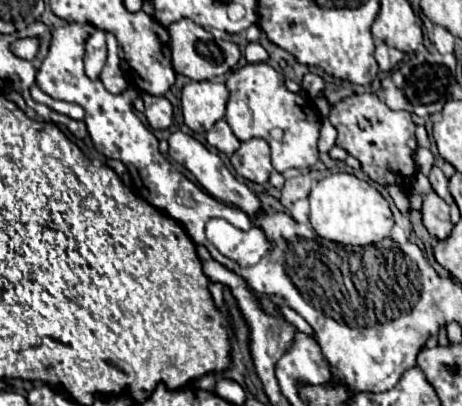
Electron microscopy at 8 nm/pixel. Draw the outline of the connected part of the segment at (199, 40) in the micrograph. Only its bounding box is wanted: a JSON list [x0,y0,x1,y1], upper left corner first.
[168,20,240,80]

